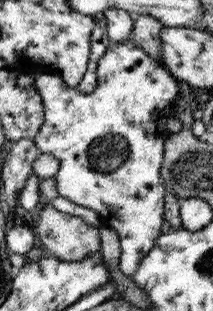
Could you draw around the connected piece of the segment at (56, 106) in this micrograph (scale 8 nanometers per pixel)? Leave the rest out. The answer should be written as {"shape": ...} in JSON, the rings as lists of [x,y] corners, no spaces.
{"shape":[[[129,37],[129,40],[125,40],[124,42],[112,42],[107,52],[99,58],[98,88],[90,94],[84,94],[83,92],[68,86],[59,76],[45,70],[35,71],[33,81],[34,85],[38,87],[38,90],[42,94],[43,103],[46,105],[44,125],[40,128],[38,136],[33,138],[33,141],[40,153],[51,154],[60,161],[59,171],[56,174],[58,194],[67,198],[70,202],[78,204],[78,206],[84,206],[84,208],[94,210],[94,212],[98,213],[101,226],[116,230],[121,244],[119,269],[127,277],[133,276],[135,270],[139,268],[139,264],[143,261],[143,258],[154,248],[155,242],[161,235],[161,226],[165,223],[163,216],[166,191],[162,179],[162,164],[167,138],[170,135],[170,132],[167,130],[167,122],[168,119],[171,119],[174,116],[174,107],[179,94],[178,80],[168,72],[166,67],[152,58],[147,52],[144,52],[143,48],[134,44]]]}

